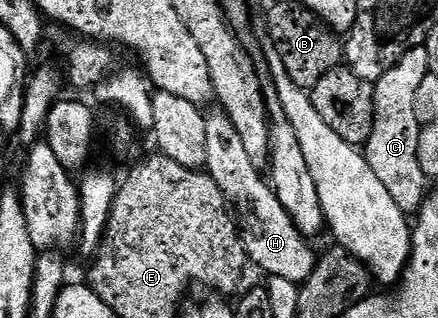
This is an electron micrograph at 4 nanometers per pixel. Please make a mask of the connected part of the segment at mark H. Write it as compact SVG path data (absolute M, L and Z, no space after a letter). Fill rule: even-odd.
M219 108L210 109L204 115L206 126L206 173L218 184L225 199L234 207L238 219L240 237L244 239L244 253L256 266L265 270L265 275L290 280L297 284L312 275L318 261L317 251L312 251L309 239L301 234L292 223L292 217L272 191L271 185L262 175L261 167L250 160L246 148L242 145L242 136L238 136L238 128Z

